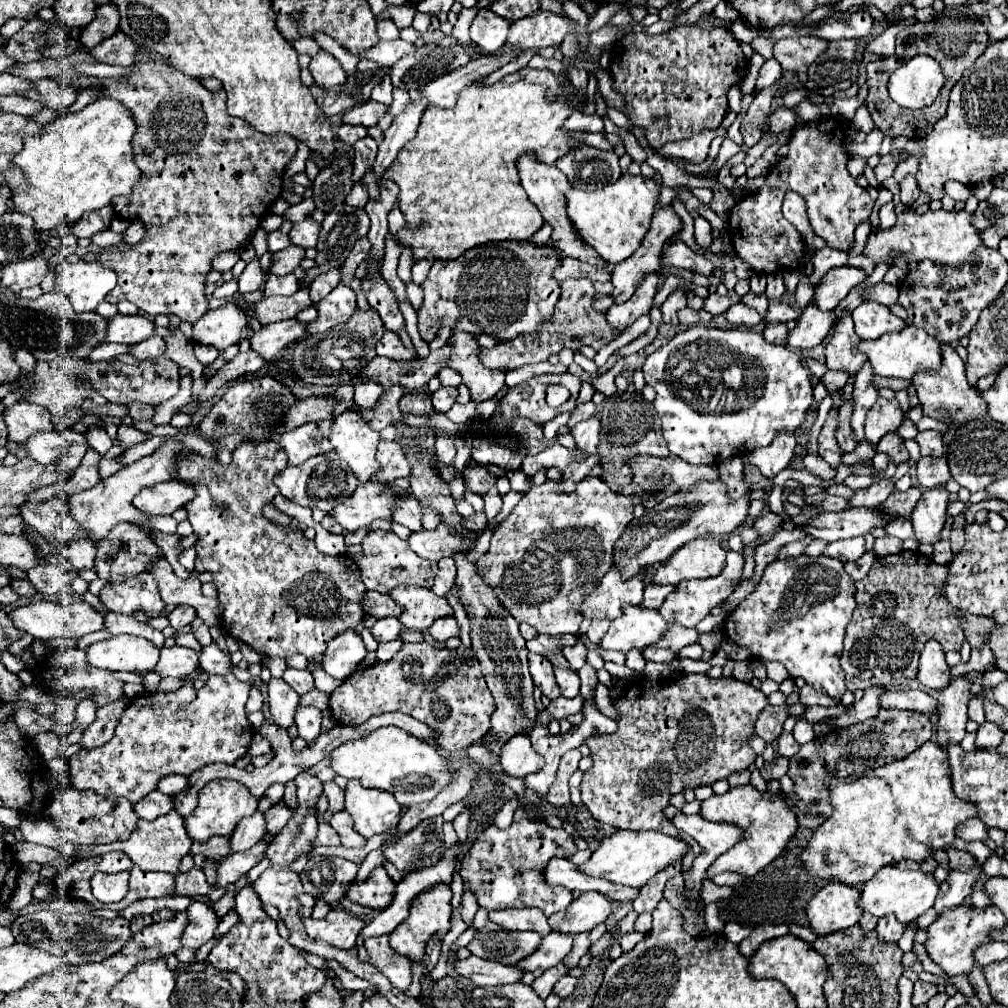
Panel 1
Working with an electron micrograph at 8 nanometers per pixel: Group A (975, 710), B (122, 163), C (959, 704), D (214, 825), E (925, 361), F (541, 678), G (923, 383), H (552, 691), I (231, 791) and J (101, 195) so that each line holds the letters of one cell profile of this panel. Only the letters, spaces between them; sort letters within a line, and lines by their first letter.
A
B J
C
D I
E
F H
G

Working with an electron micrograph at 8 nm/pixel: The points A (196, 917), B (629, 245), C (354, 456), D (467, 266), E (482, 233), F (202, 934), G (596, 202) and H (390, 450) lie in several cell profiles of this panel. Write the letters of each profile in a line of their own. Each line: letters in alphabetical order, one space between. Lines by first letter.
A F
B G
C
D
E
H

